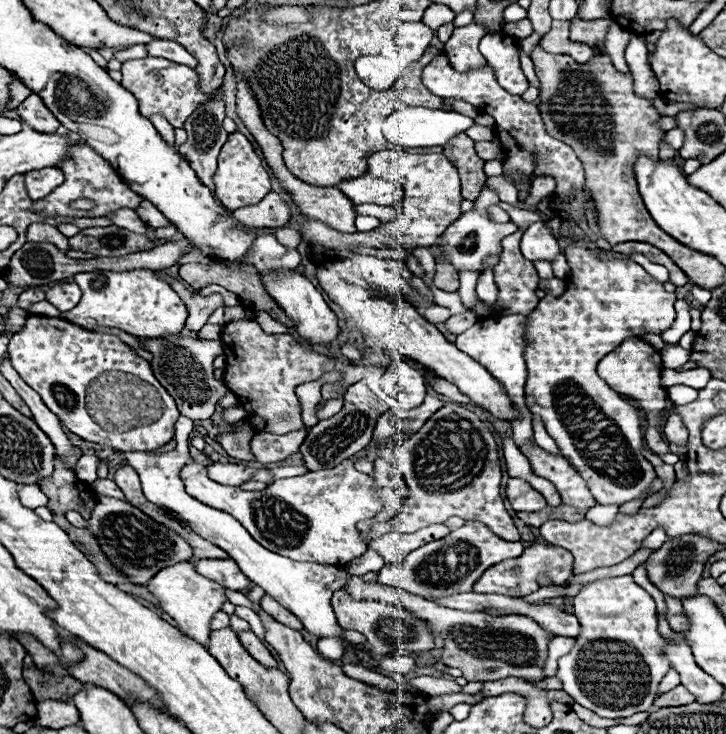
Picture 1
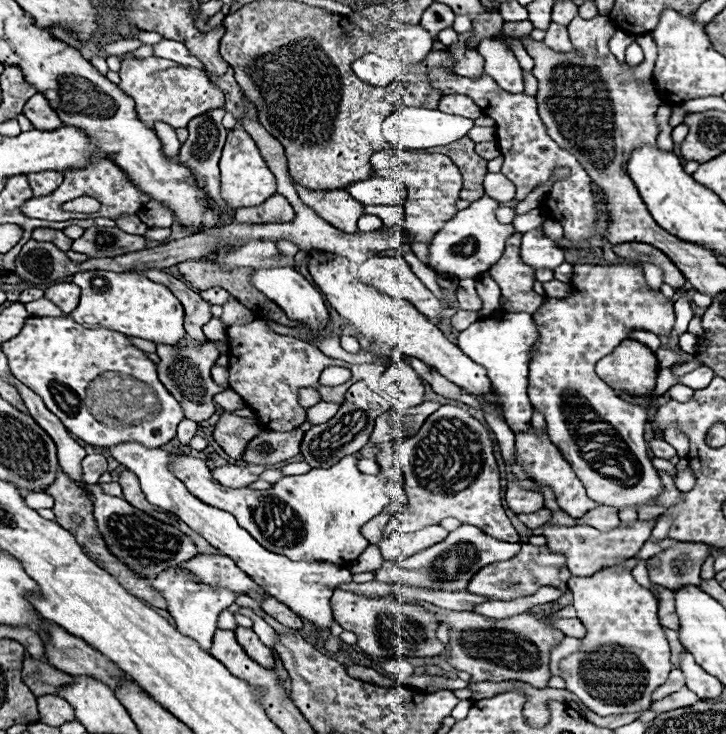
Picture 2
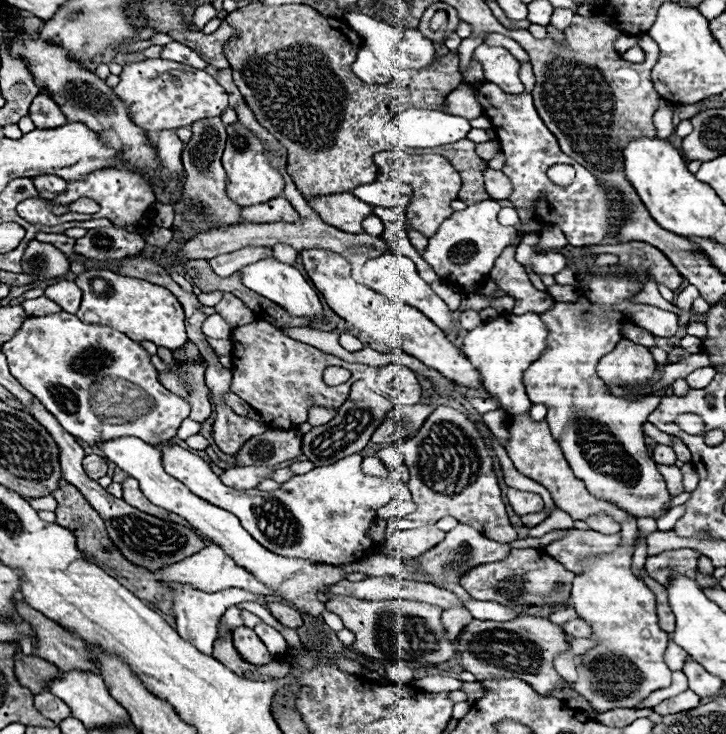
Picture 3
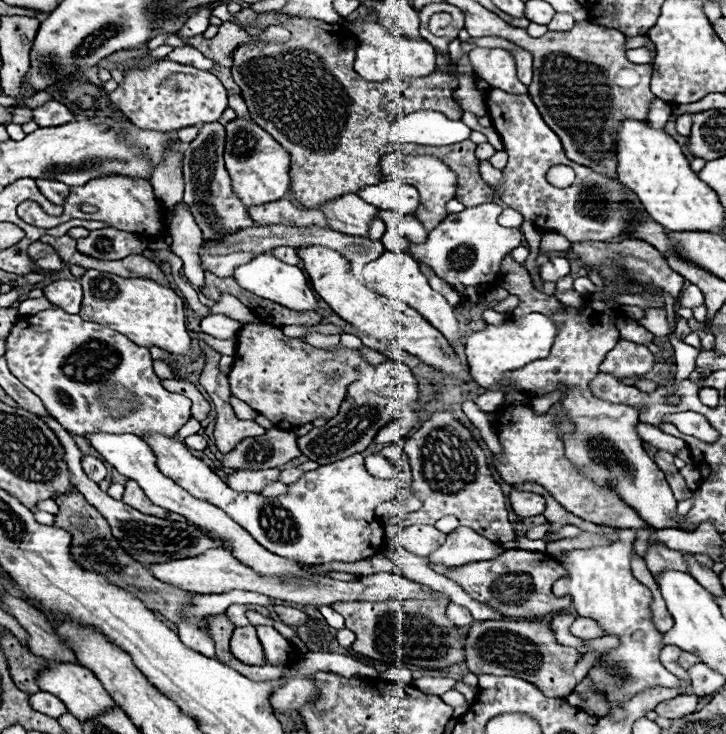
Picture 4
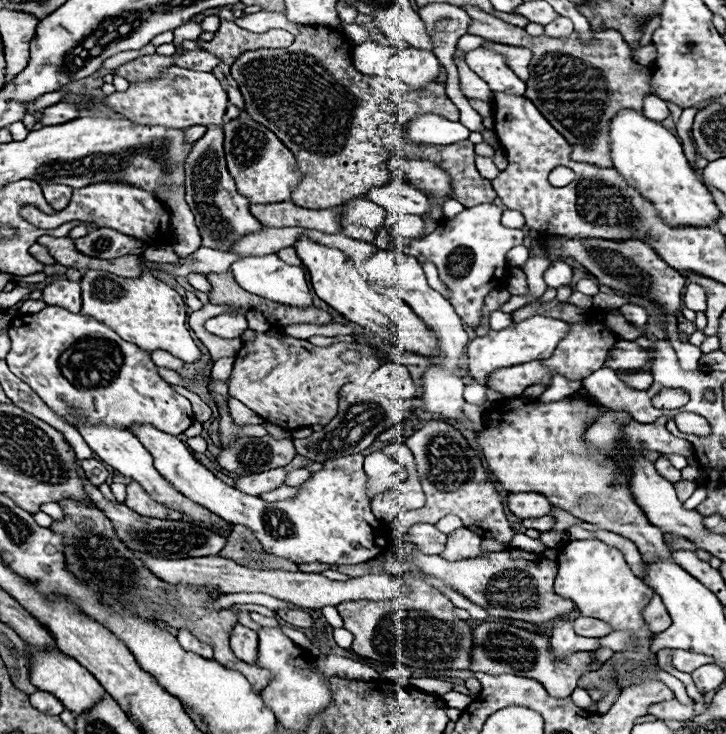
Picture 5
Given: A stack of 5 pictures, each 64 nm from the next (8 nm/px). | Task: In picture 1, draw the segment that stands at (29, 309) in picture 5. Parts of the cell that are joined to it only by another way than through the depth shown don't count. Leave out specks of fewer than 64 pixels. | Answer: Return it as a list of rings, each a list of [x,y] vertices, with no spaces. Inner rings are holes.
[[[38,302],[38,304],[34,304],[34,306],[30,306],[30,310],[28,310],[30,314],[36,314],[36,316],[48,316],[48,318],[58,318],[60,316],[60,310],[56,310],[50,302]]]

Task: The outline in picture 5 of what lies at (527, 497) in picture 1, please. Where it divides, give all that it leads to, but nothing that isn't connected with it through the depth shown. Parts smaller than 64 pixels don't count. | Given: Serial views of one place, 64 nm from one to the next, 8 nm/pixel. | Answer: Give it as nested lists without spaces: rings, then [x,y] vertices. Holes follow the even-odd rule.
[[[516,492],[506,498],[510,510],[520,518],[542,518],[550,512],[550,502],[538,492]]]

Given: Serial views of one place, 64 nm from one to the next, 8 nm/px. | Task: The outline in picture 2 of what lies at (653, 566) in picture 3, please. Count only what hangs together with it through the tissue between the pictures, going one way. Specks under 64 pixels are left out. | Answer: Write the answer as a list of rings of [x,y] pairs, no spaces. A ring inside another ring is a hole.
[[[678,542],[648,560],[648,576],[654,584],[676,592],[686,584],[698,586],[700,566],[710,556],[710,544]]]

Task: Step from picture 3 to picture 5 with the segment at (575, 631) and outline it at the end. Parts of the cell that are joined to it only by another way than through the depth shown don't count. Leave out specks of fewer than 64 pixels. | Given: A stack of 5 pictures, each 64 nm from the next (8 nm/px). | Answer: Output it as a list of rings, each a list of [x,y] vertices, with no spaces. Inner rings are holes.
[[[580,616],[578,622],[574,624],[574,628],[584,638],[602,638],[612,632],[612,628],[606,622],[596,620],[596,618],[588,618],[588,616]]]

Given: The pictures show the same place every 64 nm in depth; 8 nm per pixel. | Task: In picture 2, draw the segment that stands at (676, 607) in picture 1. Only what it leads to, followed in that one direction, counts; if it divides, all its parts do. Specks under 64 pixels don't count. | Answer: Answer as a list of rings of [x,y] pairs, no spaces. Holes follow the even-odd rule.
[[[656,586],[656,590],[658,590],[658,600],[660,600],[660,606],[658,606],[660,624],[666,626],[666,628],[672,628],[672,630],[678,630],[680,628],[680,618],[676,614],[674,594],[670,590],[664,590],[662,586]]]

